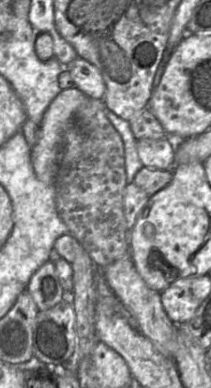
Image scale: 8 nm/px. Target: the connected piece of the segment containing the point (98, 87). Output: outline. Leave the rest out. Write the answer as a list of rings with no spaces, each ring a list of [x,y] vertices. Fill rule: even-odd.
[[[77,57],[67,68],[75,82],[75,87],[87,97],[103,100],[105,82],[99,70],[86,60]]]

